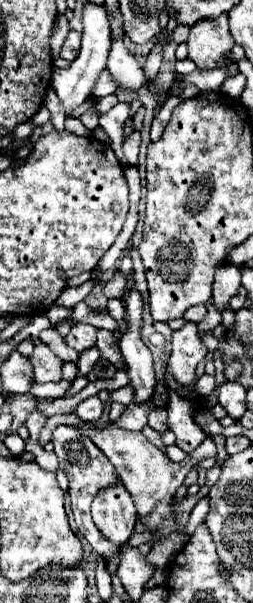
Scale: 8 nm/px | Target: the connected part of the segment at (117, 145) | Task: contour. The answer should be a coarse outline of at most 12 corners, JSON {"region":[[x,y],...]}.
{"region":[[117,103],[101,115],[99,125],[111,137],[111,149],[122,167],[123,131],[129,121],[129,103]]}

